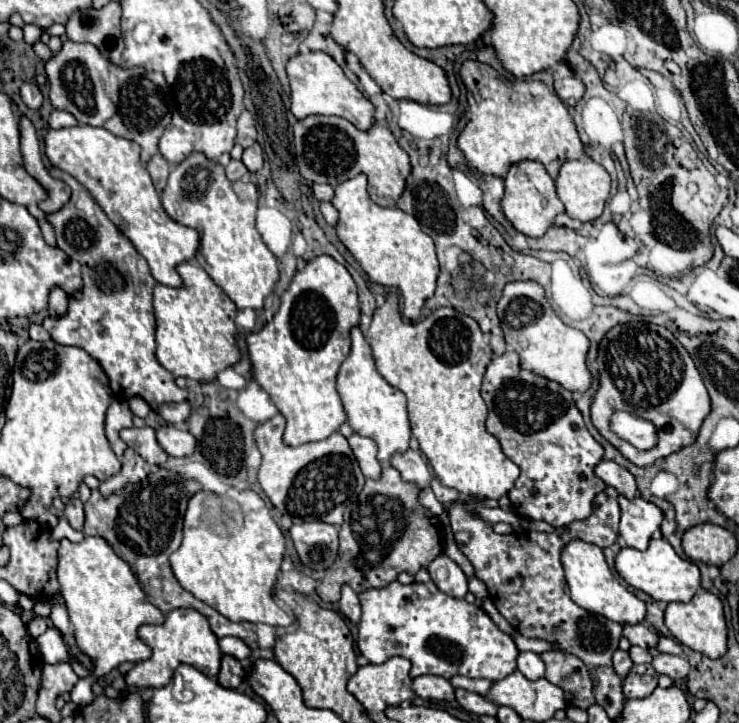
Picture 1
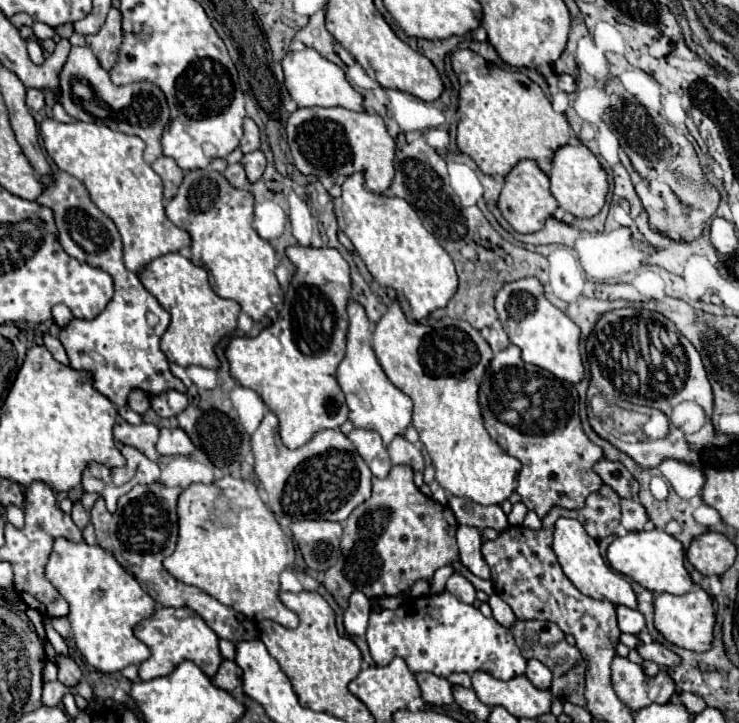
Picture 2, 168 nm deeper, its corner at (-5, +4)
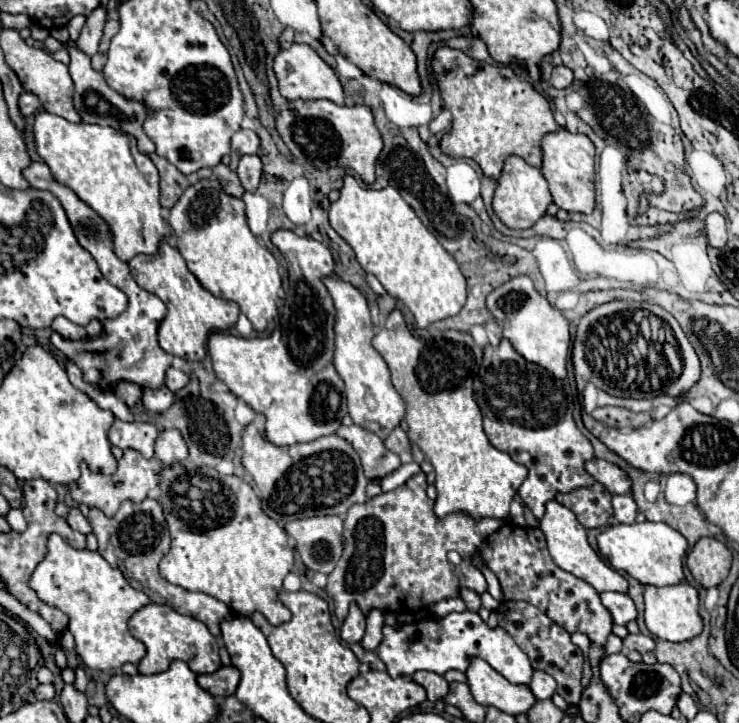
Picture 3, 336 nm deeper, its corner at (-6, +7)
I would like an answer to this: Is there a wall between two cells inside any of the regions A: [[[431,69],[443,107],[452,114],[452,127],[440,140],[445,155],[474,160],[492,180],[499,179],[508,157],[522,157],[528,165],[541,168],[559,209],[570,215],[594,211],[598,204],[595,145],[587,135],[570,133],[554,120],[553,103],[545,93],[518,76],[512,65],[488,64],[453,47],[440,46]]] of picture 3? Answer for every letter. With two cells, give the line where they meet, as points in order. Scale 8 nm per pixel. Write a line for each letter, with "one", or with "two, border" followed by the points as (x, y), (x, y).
A: two, border (562, 127), (549, 132), (541, 140), (541, 167)

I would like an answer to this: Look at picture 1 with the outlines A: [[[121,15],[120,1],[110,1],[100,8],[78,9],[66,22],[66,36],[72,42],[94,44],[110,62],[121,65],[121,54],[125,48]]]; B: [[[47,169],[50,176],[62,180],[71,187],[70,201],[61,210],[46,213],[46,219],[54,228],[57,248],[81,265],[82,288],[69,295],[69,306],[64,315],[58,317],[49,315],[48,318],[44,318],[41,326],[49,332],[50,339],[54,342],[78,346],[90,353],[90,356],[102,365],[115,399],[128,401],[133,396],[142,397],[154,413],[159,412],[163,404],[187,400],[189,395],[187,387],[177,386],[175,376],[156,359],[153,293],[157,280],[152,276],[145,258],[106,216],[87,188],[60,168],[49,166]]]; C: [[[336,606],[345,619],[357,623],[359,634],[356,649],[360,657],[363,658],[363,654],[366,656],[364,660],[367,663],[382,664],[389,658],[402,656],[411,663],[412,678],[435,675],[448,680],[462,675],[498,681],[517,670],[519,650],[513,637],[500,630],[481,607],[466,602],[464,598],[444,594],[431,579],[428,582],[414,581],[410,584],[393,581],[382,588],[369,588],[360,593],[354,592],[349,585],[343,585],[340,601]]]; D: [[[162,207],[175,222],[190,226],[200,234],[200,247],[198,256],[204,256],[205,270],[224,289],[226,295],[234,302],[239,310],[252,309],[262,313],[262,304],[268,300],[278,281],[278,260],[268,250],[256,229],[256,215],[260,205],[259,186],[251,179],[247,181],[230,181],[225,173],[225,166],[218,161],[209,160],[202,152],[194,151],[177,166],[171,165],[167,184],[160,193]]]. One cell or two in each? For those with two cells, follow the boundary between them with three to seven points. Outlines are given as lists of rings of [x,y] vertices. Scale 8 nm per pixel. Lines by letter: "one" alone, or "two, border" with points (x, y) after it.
A: one
B: one
C: two, border (358, 593), (357, 598), (360, 606), (358, 623)
D: one

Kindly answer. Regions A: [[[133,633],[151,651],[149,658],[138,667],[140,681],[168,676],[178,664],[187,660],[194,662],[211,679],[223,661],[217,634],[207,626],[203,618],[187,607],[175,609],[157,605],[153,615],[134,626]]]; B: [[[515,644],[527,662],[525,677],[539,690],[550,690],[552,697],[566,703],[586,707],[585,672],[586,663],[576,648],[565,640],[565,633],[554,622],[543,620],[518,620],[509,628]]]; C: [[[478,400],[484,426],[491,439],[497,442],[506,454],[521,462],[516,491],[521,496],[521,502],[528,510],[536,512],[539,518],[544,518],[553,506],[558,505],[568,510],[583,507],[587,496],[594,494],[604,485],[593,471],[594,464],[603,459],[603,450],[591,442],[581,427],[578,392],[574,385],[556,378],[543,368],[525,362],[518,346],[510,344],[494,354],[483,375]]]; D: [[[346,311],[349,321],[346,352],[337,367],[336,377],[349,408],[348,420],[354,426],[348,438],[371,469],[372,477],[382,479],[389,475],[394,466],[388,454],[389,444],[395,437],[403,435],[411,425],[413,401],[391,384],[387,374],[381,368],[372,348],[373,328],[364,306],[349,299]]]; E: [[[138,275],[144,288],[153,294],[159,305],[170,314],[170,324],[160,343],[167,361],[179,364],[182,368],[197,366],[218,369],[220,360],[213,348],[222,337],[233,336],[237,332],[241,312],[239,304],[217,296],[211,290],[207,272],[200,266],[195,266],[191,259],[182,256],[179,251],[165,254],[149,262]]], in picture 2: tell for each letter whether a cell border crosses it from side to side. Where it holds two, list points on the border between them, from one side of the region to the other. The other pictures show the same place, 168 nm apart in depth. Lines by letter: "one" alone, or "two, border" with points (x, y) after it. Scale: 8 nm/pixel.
A: one
B: two, border (528, 661), (532, 658), (538, 659), (551, 672), (550, 689)
C: one
D: two, border (354, 428), (372, 429), (387, 447)
E: one

